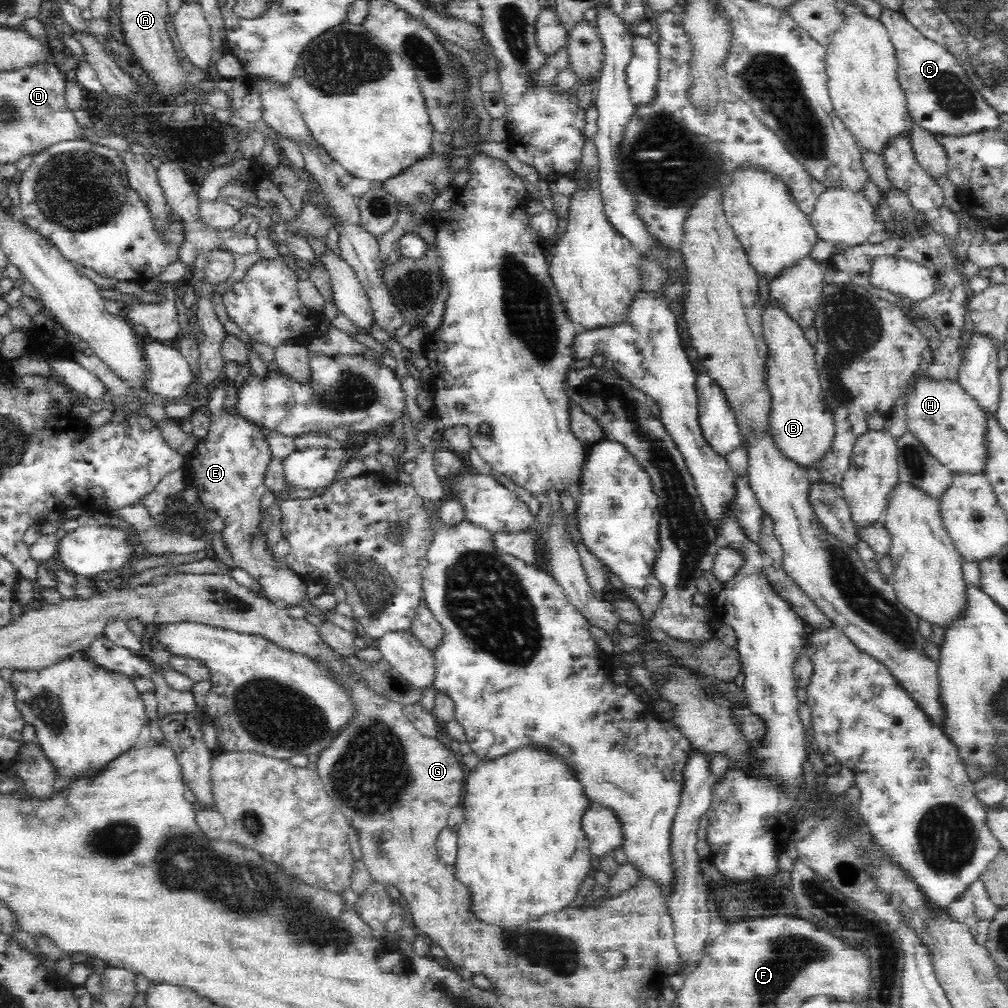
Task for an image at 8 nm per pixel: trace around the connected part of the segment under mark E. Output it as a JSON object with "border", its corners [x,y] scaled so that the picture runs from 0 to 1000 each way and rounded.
{"border":[[[223,358],[222,377],[207,384],[208,423],[202,438],[195,440],[182,462],[187,479],[198,485],[196,494],[202,504],[214,506],[214,512],[221,515],[219,533],[226,549],[235,563],[248,568],[256,575],[255,581],[262,584],[266,595],[284,602],[296,601],[300,595],[309,599],[304,592],[303,577],[298,575],[282,556],[274,557],[270,547],[264,545],[265,529],[258,522],[260,506],[258,497],[265,486],[263,471],[271,451],[262,432],[262,427],[240,415],[234,409],[225,409],[223,404],[226,383],[235,381],[242,368],[234,359]]]}

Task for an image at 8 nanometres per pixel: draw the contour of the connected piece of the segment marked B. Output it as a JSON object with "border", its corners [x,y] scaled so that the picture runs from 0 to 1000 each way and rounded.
{"border":[[[766,294],[762,298],[755,296],[755,307],[756,333],[761,345],[758,381],[764,395],[761,429],[767,434],[770,443],[775,446],[778,452],[792,458],[800,465],[808,464],[808,460],[822,445],[828,431],[825,411],[815,398],[815,385],[809,366],[809,345],[798,333],[798,327],[794,320],[782,313],[782,309],[774,303],[774,299]]]}

